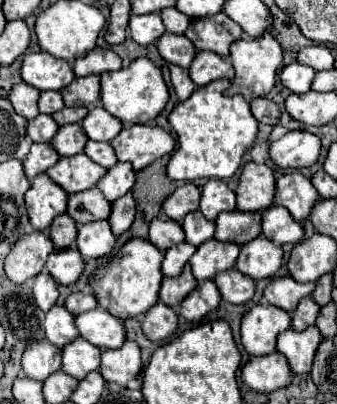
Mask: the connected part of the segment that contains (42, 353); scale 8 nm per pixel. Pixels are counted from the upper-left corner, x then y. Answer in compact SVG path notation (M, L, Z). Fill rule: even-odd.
M38 341L28 345L24 357L22 357L22 369L30 379L44 381L54 371L60 369L60 349L52 347L48 341ZM54 353L54 361L52 361Z

